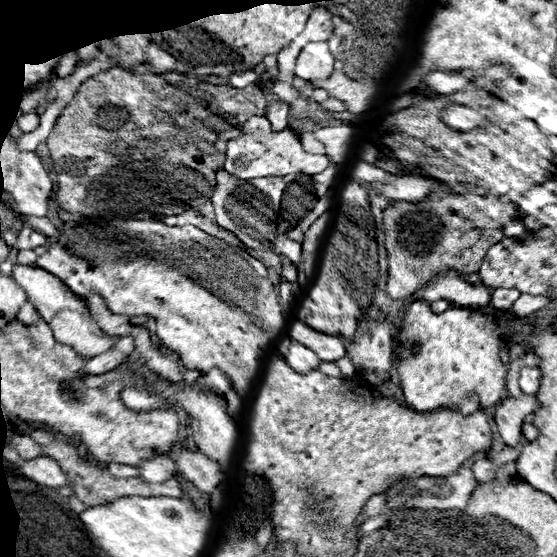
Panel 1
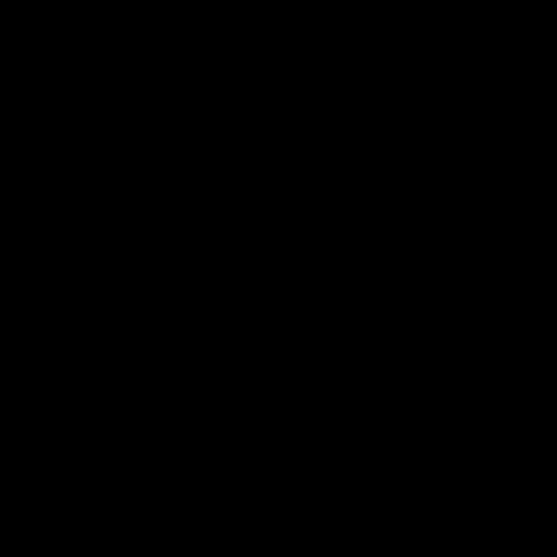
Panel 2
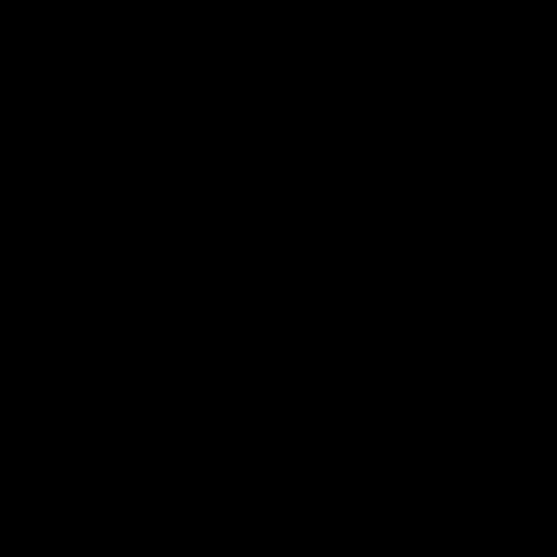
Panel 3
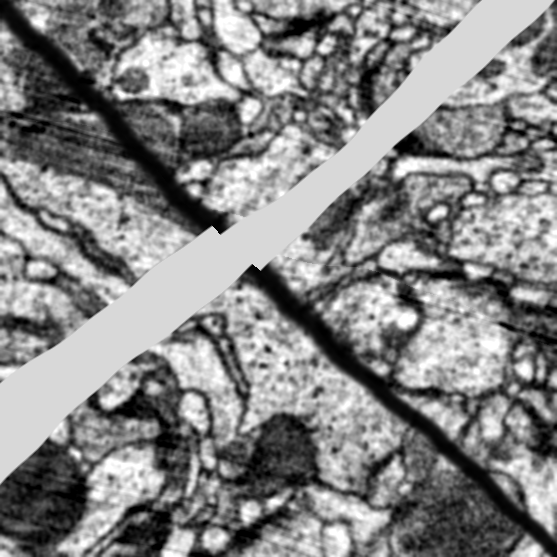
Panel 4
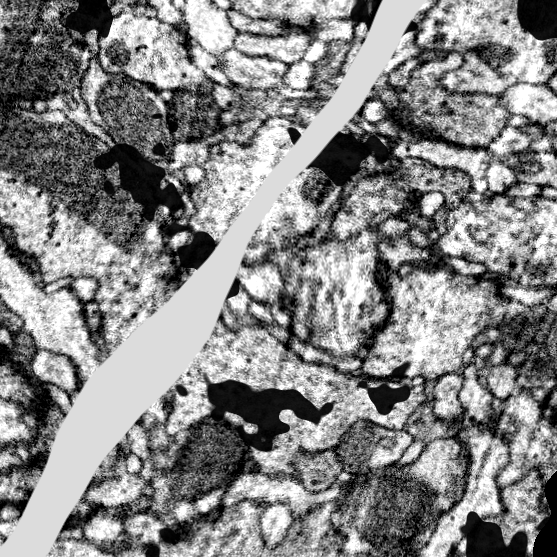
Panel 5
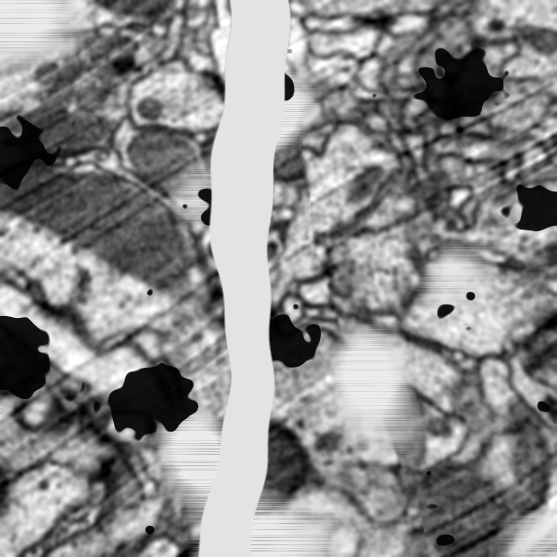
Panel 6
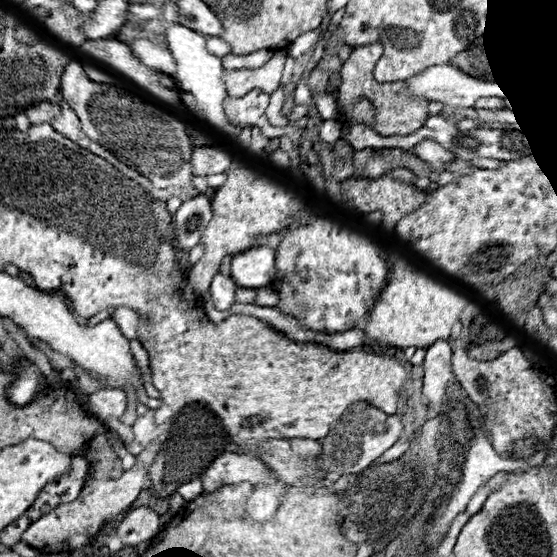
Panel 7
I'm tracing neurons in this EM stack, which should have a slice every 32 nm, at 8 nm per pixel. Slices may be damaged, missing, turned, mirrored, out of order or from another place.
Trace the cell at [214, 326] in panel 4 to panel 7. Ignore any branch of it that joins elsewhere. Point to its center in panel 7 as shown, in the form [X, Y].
[129, 322]

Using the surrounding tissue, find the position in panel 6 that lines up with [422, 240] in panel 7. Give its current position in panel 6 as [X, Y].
[497, 225]

